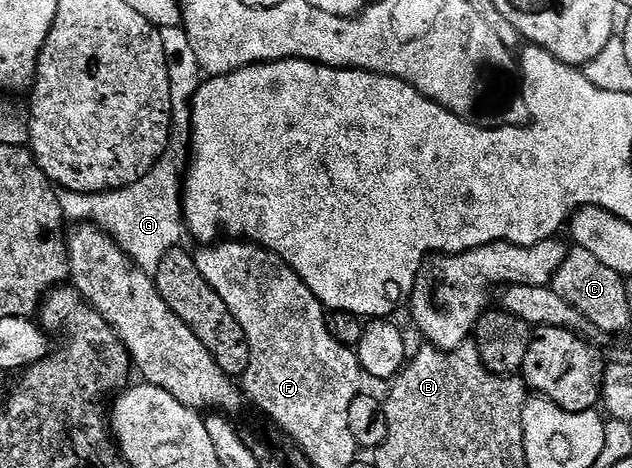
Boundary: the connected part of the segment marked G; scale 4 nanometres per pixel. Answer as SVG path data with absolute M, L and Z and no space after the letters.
M182 26L162 28L159 36L165 49L171 86L171 141L167 150L145 177L120 191L101 191L97 195L82 195L79 191L58 192L64 220L75 225L99 227L149 276L154 276L165 253L180 246L184 242L183 235L185 239L183 181L189 166L189 148L193 143L191 105L201 82L199 62Z

